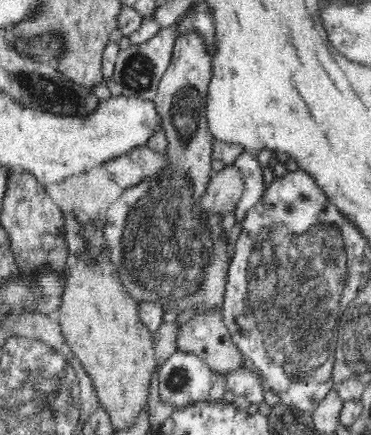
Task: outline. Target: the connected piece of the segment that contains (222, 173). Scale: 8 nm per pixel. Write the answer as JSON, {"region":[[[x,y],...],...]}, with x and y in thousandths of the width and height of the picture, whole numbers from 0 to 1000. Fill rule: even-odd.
{"region":[[[612,382],[588,395],[574,398],[558,439],[536,462],[536,476],[542,483],[580,487],[601,499],[633,483],[663,434],[658,409],[639,382]]]}

